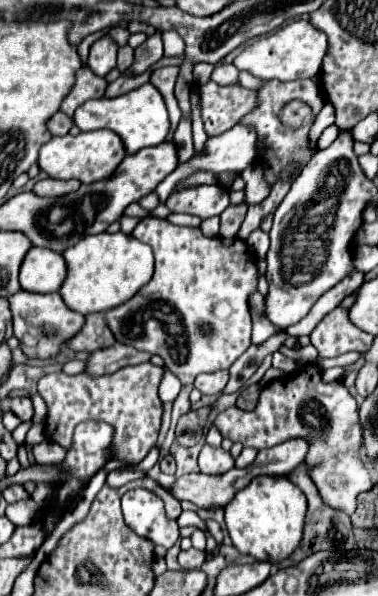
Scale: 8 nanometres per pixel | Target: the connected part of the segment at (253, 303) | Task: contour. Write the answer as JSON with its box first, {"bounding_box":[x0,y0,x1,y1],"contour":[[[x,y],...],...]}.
{"bounding_box":[250,292,282,344],"contour":[[[256,292],[250,296],[250,310],[252,310],[252,322],[254,322],[252,342],[262,344],[264,340],[268,340],[270,336],[274,336],[282,330],[278,326],[272,326],[272,322],[268,322],[268,316],[264,314],[264,304],[260,304],[260,300],[256,296],[262,296],[262,294]]]}

